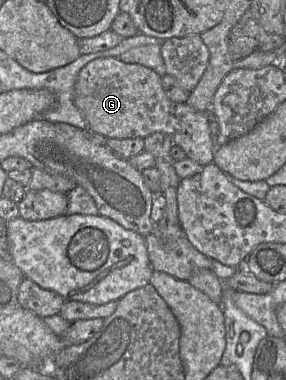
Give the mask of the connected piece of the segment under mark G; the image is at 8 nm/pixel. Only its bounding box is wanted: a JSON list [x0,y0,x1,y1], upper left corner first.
[74,57,216,166]

